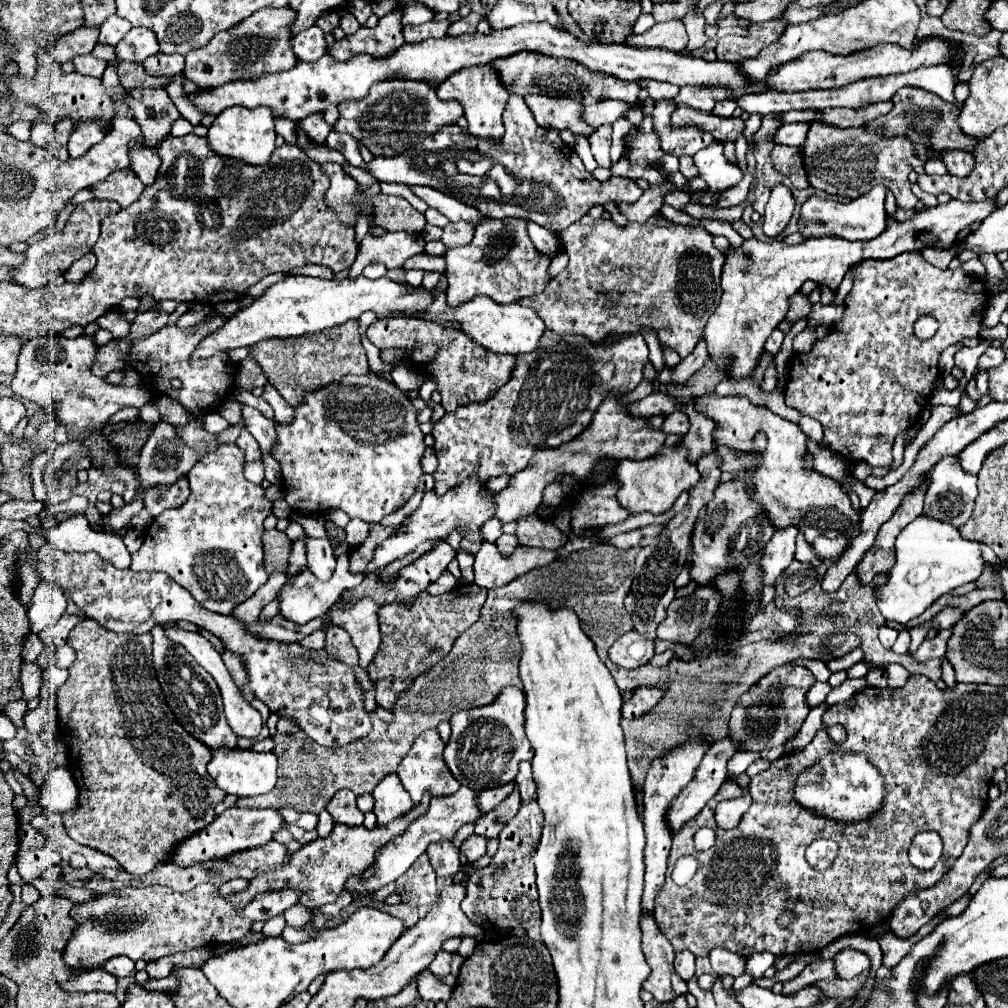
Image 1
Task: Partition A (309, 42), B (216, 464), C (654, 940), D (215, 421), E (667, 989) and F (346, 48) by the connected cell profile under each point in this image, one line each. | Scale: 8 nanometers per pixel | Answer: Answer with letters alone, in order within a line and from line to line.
A
B
C E
D
F

